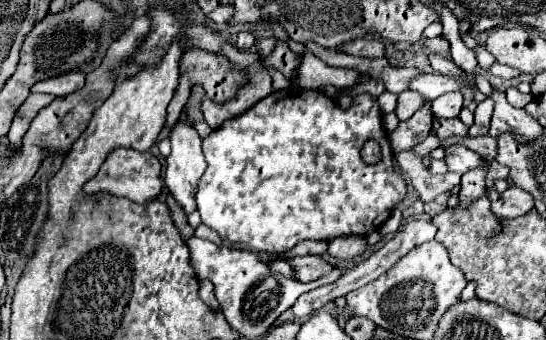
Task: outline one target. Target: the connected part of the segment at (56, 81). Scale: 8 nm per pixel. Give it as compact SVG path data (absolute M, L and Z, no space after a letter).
M69 72L57 78L49 78L43 82L37 82L31 92L45 92L45 94L53 94L53 96L67 96L71 92L75 92L77 88L85 86L85 74L83 72Z

